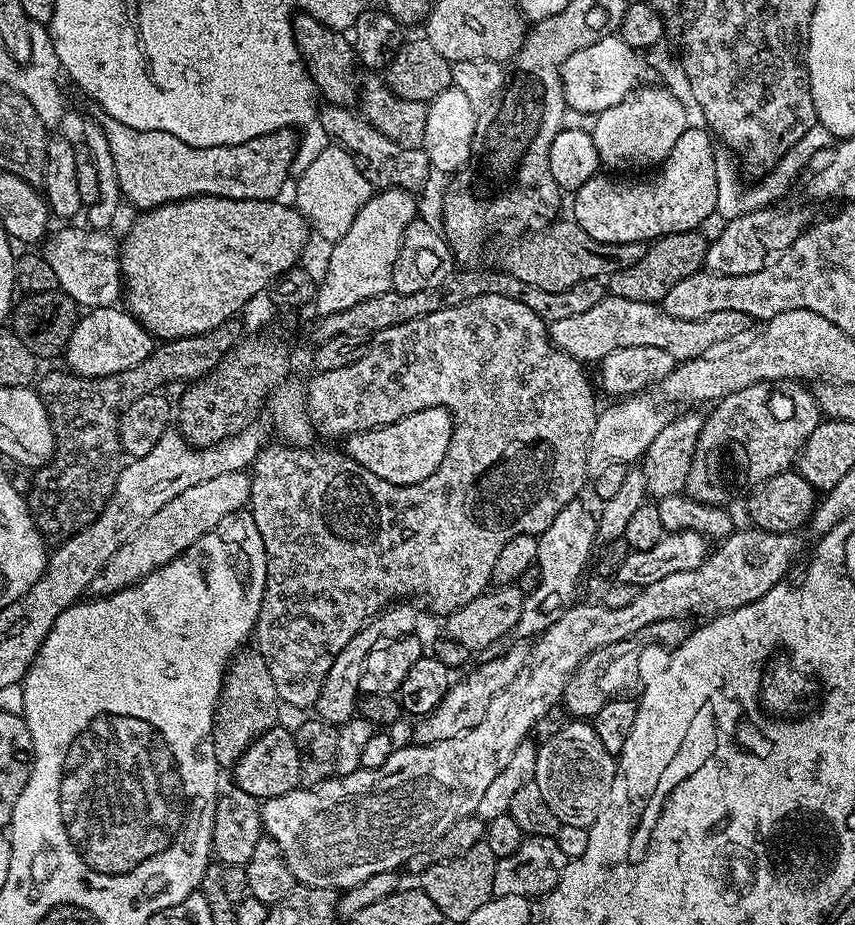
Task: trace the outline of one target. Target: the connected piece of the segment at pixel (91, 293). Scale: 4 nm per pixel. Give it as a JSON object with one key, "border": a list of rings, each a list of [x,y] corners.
{"border":[[[81,226],[81,228],[60,227],[64,228],[58,229],[57,232],[55,229],[42,244],[42,254],[46,258],[46,262],[50,262],[50,266],[54,269],[54,274],[58,277],[59,291],[64,292],[77,306],[84,310],[113,307],[119,301],[116,299],[121,299],[122,296],[118,240],[108,236],[112,234],[107,231],[93,230],[87,226]]]}

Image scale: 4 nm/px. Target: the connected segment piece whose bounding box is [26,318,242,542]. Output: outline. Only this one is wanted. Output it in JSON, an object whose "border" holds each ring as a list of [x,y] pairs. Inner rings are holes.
{"border":[[[233,318],[206,334],[157,343],[146,362],[138,362],[138,366],[118,374],[90,378],[61,370],[39,377],[38,391],[56,439],[54,458],[43,468],[35,469],[32,489],[26,493],[32,521],[41,536],[52,542],[68,540],[102,514],[126,463],[126,453],[120,447],[120,419],[124,411],[138,398],[164,390],[167,384],[195,382],[213,372],[241,343],[242,324],[238,321]]]}

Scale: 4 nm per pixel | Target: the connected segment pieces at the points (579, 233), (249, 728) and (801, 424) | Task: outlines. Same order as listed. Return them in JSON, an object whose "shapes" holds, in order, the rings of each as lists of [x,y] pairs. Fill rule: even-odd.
{"shapes":[[[[560,218],[541,228],[544,228],[541,232],[505,250],[502,268],[514,274],[514,278],[522,278],[522,282],[530,282],[530,286],[547,292],[561,292],[583,280],[613,276],[618,270],[626,270],[626,266],[635,266],[648,249],[645,242],[598,242],[598,238],[590,238],[571,218]]],[[[245,651],[237,655],[224,674],[224,685],[220,691],[220,701],[216,703],[216,717],[212,719],[212,737],[214,738],[214,758],[221,769],[231,769],[242,754],[262,734],[277,727],[282,709],[282,701],[266,670],[266,662],[259,651]]],[[[767,380],[715,401],[713,408],[716,409],[704,416],[702,434],[690,462],[690,474],[686,478],[686,495],[703,504],[728,506],[735,496],[743,497],[749,490],[774,478],[779,472],[789,471],[797,463],[806,438],[814,434],[822,419],[815,395],[804,388],[807,387],[795,380]]]]}

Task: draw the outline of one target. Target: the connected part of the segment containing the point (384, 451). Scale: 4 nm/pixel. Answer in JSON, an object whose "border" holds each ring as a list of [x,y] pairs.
{"border":[[[427,408],[381,428],[351,433],[347,437],[346,454],[368,476],[377,476],[391,484],[417,484],[442,466],[442,458],[450,450],[451,437],[451,412],[446,408]]]}

